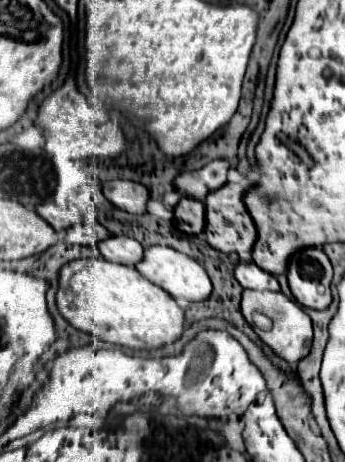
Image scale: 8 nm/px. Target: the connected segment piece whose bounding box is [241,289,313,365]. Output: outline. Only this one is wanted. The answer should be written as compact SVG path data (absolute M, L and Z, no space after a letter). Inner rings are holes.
M245 289L243 291L243 301L241 301L241 313L247 319L249 325L253 325L253 315L261 313L265 317L269 317L273 321L273 329L269 333L263 333L261 329L255 327L255 333L259 335L259 339L269 345L273 349L273 353L277 357L281 357L287 363L299 363L301 359L307 357L307 353L311 351L311 343L313 343L313 327L311 327L311 319L309 315L291 299L287 299L283 293L263 293L263 291L251 291Z

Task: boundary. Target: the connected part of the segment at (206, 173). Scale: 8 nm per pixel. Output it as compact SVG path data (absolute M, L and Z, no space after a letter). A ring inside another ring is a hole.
M211 161L207 163L205 167L201 167L199 171L181 171L173 185L177 191L185 193L185 197L191 197L191 199L199 199L203 201L207 197L209 191L215 191L219 189L225 181L227 181L227 161Z

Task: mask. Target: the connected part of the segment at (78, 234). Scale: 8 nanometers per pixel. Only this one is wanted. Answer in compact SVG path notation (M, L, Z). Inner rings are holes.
M95 219L95 221L85 221L83 225L75 225L67 229L67 243L71 245L87 245L95 249L105 237L111 237L111 233Z

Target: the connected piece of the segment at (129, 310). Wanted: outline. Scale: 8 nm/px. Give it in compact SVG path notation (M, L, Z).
M103 257L77 259L77 261L67 263L61 269L57 305L59 305L61 315L75 329L89 333L97 341L107 341L107 343L129 347L135 351L153 351L167 343L175 343L177 339L181 339L185 331L185 311L175 303L171 295L167 295L157 285L151 285L151 281L147 281L135 267L117 265Z

